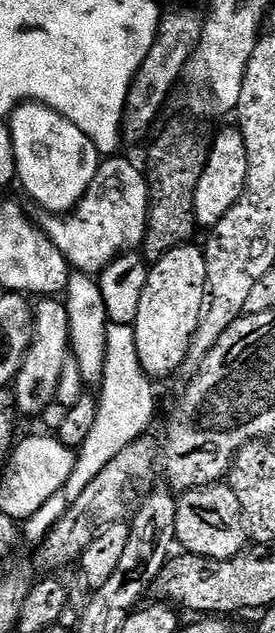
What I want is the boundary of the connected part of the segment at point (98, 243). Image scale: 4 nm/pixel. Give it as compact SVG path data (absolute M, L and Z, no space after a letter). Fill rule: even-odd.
M120 158L100 160L98 174L94 174L94 182L88 187L87 199L79 200L71 212L39 217L40 228L68 260L69 269L99 274L114 257L139 249L144 243L150 207L148 177L130 161L116 159Z

